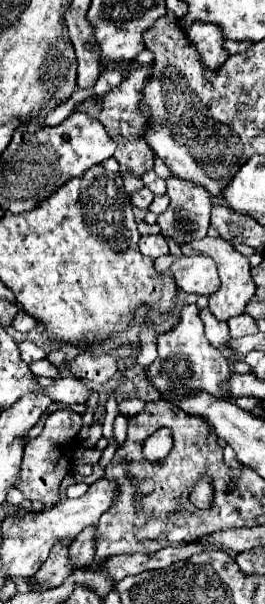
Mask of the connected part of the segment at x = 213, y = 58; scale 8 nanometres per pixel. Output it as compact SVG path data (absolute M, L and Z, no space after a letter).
M192 23L188 29L188 39L200 53L200 59L206 69L216 71L226 59L228 53L224 51L224 37L222 29L212 23Z

